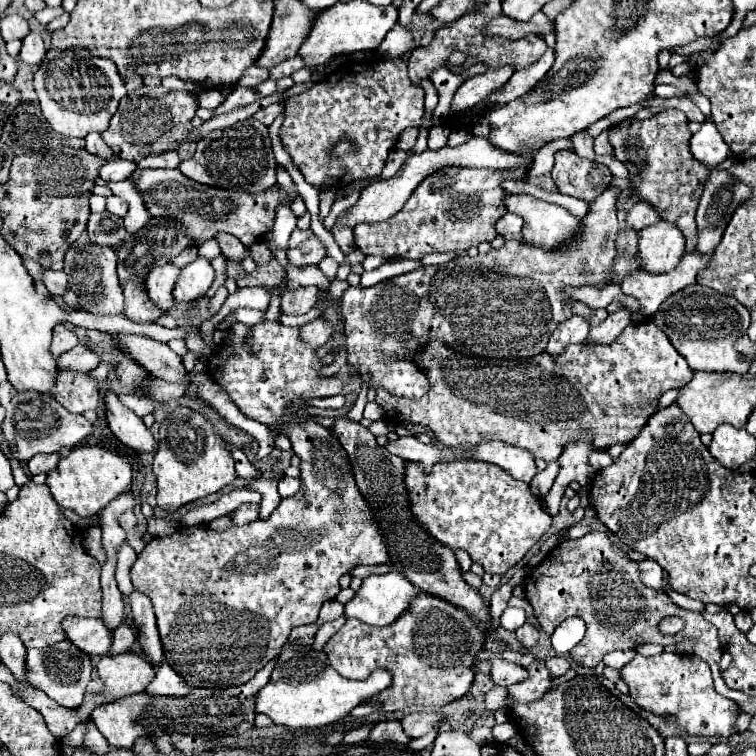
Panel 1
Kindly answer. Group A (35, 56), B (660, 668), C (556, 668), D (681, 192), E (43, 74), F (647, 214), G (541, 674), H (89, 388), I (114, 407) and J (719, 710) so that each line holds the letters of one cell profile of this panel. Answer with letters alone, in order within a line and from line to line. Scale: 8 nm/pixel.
A
B J
C
D
E
F
G
H
I

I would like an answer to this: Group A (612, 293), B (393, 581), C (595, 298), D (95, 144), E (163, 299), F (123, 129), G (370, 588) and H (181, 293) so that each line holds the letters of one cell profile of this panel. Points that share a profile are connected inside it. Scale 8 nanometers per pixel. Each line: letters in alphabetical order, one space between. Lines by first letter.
A C
B G
D
E
F
H

